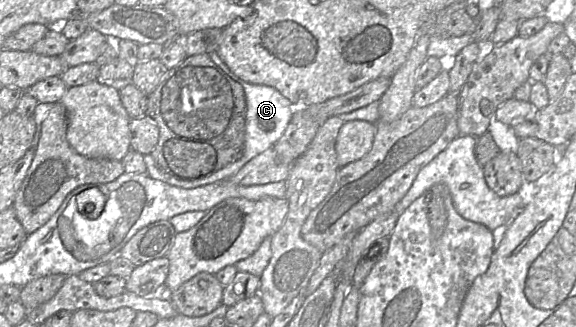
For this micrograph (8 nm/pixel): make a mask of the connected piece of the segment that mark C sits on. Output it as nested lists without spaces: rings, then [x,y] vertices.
[[[216,52],[209,53],[208,56],[224,73],[241,84],[244,89],[246,97],[245,150],[243,156],[238,161],[215,172],[215,178],[213,173],[202,179],[197,179],[201,180],[202,184],[198,185],[198,187],[229,179],[254,157],[260,155],[268,148],[273,147],[274,143],[284,133],[296,109],[292,103],[275,88],[263,84],[251,84],[240,79],[230,70]]]

